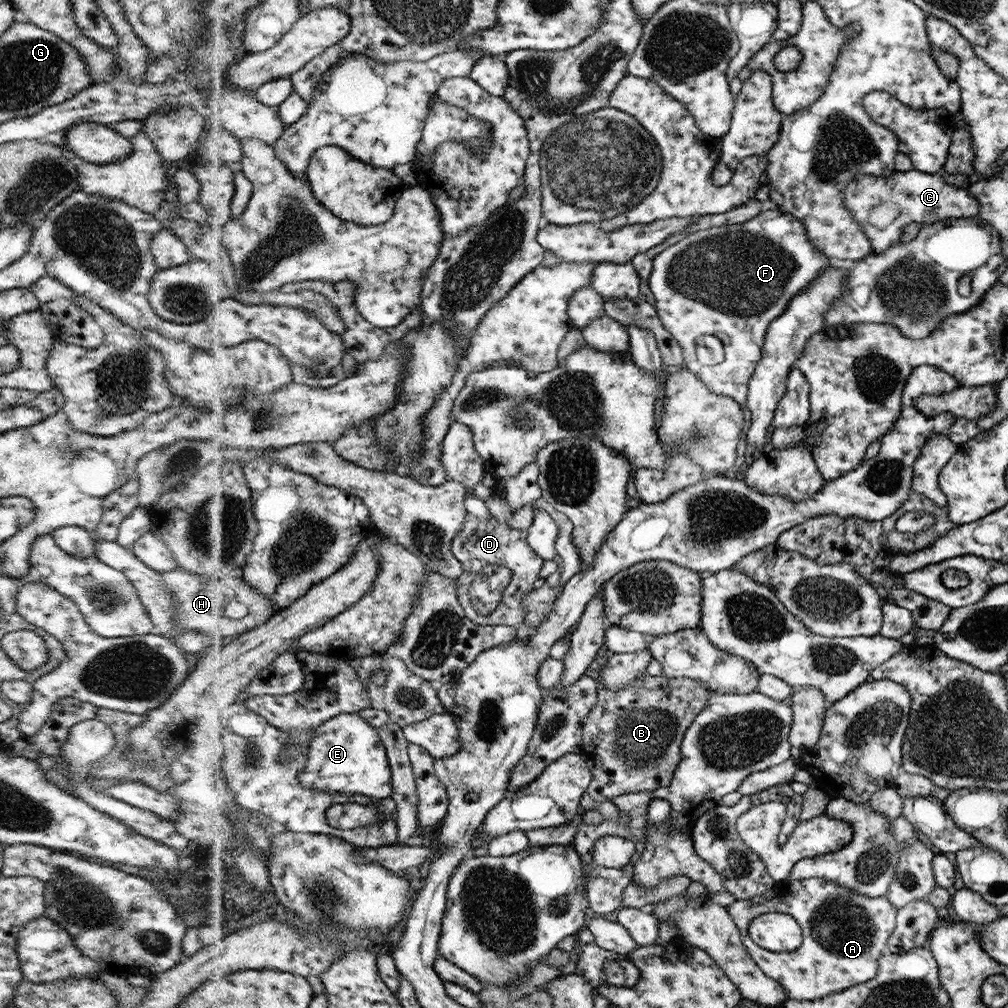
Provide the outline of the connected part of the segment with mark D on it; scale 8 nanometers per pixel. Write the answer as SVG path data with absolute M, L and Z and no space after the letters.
M494 484L491 487L492 494L484 500L488 511L491 512L492 520L488 523L488 520L478 520L474 514L467 514L467 520L464 522L464 527L460 532L460 536L454 540L454 552L457 557L459 557L461 564L463 565L463 574L460 575L459 588L462 591L466 591L470 586L470 583L474 581L475 573L477 570L485 567L486 565L500 565L506 566L512 572L511 584L504 590L504 596L502 596L502 602L500 606L482 616L478 614L475 608L471 605L469 597L464 593L461 593L460 604L465 610L465 615L475 622L477 625L490 625L494 626L496 624L504 624L506 626L512 626L517 628L516 637L520 644L526 642L530 636L535 635L534 628L531 629L530 626L523 624L524 617L526 617L526 608L524 608L524 597L530 593L533 589L534 582L539 579L540 569L543 568L543 558L538 556L530 546L526 537L528 536L528 529L512 529L507 524L508 519L511 518L509 514L510 506L506 504L504 500L504 489L502 485L499 487Z

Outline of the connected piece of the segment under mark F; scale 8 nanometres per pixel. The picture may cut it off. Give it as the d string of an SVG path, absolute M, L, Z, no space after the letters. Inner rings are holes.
M779 208L760 211L742 224L710 227L692 232L682 240L668 246L654 260L654 271L649 287L656 300L656 311L664 329L668 330L683 349L685 366L713 393L732 397L747 405L751 377L763 359L768 327L786 312L789 303L806 290L831 263L829 257L808 239L803 221ZM718 338L722 344L722 358L704 356L704 340Z

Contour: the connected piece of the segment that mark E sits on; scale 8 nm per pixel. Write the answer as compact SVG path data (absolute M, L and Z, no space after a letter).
M361 713L335 716L319 726L309 752L302 782L311 790L326 793L363 795L374 800L393 799L395 778L383 736Z

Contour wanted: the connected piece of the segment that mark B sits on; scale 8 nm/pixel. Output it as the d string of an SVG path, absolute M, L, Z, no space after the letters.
M593 670L590 676L598 684L598 702L592 707L587 722L583 726L582 754L587 756L594 780L587 789L594 801L608 804L625 793L652 791L665 788L671 784L680 760L683 760L680 748L683 746L687 728L695 722L696 716L704 710L710 698L714 696L712 690L704 688L702 682L690 678L668 678L664 675L651 676L647 672L627 683L621 691L612 691L600 681L600 670Z

